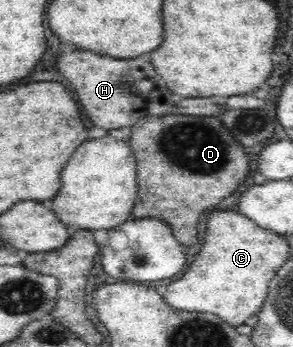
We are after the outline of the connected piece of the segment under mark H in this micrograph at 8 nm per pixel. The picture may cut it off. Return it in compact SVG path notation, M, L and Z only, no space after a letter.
M74 51L58 57L60 73L74 85L78 103L96 127L118 129L129 127L146 115L174 113L174 105L183 97L176 97L156 73L152 63L144 59L112 59L90 51Z

